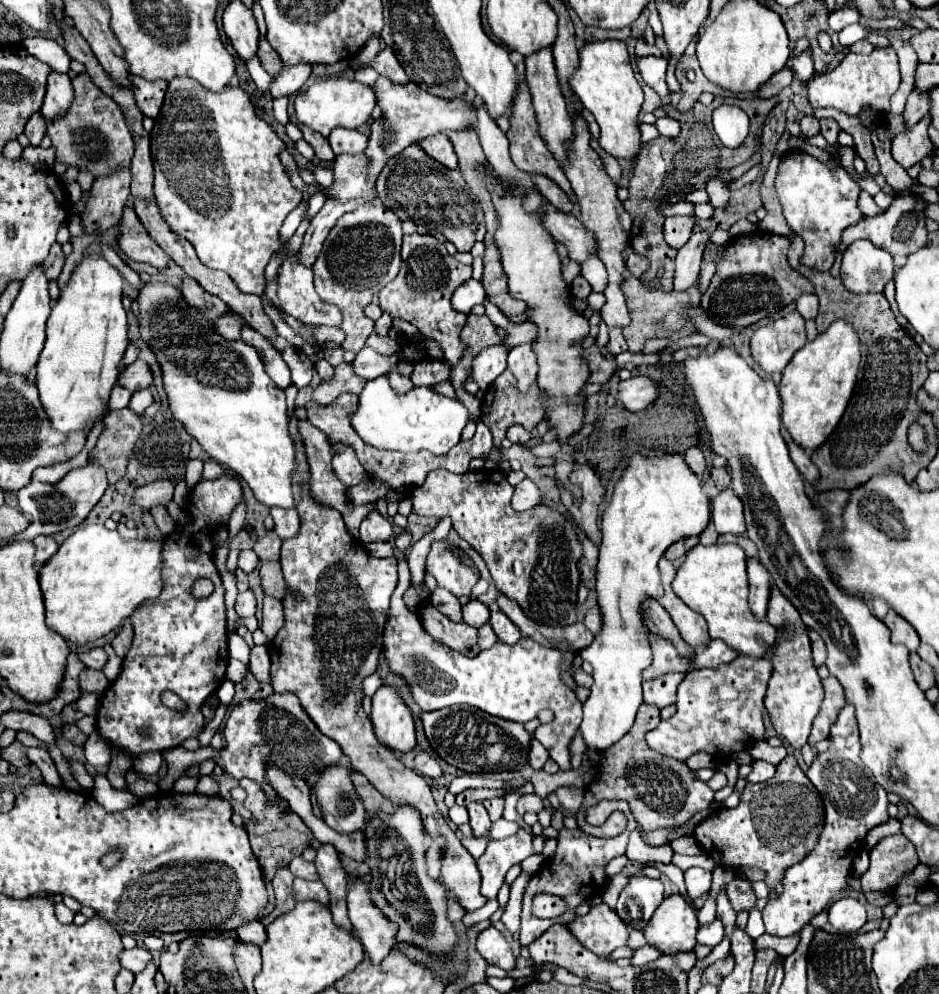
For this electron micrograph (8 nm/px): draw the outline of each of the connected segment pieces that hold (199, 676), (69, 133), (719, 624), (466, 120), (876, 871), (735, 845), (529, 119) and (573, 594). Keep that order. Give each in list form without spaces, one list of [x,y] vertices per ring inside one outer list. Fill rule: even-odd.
[[[217,477],[211,481],[199,481],[191,491],[189,491],[189,503],[187,503],[187,521],[183,527],[177,527],[173,533],[167,535],[161,551],[163,559],[163,591],[157,599],[145,601],[137,611],[133,611],[131,621],[133,621],[133,645],[123,661],[123,671],[119,677],[107,687],[103,693],[99,711],[97,711],[97,731],[111,743],[129,753],[131,757],[137,757],[139,753],[145,751],[165,751],[171,747],[181,745],[187,737],[197,737],[203,731],[203,715],[199,707],[205,703],[205,699],[219,689],[219,685],[225,679],[225,669],[227,669],[227,617],[225,617],[225,601],[223,601],[223,583],[221,575],[215,567],[213,553],[215,553],[215,541],[213,533],[221,527],[227,527],[231,511],[239,505],[241,501],[241,485],[233,477]],[[197,579],[211,579],[215,585],[215,591],[209,597],[197,599],[193,597],[191,589]],[[169,689],[173,693],[181,693],[181,699],[185,703],[183,709],[169,709],[161,703],[161,693]],[[145,727],[149,729],[149,735],[139,735],[137,729]]]
[[[75,77],[73,91],[75,95],[69,109],[53,123],[47,123],[47,135],[55,147],[57,161],[67,167],[77,167],[79,171],[89,171],[93,177],[105,177],[117,169],[127,169],[131,165],[135,145],[119,105],[89,77]]]
[[[735,543],[727,545],[697,545],[685,557],[683,565],[679,567],[673,583],[673,591],[677,597],[685,601],[687,607],[701,613],[709,625],[711,639],[721,639],[741,655],[749,655],[759,659],[767,653],[767,649],[775,643],[775,629],[767,621],[755,621],[753,613],[747,605],[747,557],[743,549]],[[757,635],[765,639],[765,645],[757,643]]]
[[[379,77],[371,89],[377,95],[377,103],[381,107],[381,117],[373,121],[373,133],[369,135],[369,145],[365,149],[365,155],[369,155],[369,175],[371,181],[381,171],[381,167],[393,157],[399,155],[405,147],[419,143],[421,139],[441,133],[441,131],[461,131],[461,129],[475,129],[477,127],[477,113],[475,105],[465,103],[463,99],[443,99],[435,97],[419,85],[411,83],[395,83],[387,77]]]
[[[901,833],[881,839],[869,851],[869,869],[861,875],[863,891],[881,891],[893,893],[899,881],[911,873],[919,859],[913,843],[905,839]]]
[[[787,755],[769,783],[747,783],[739,797],[739,805],[733,809],[721,807],[713,811],[695,827],[695,839],[705,855],[717,865],[737,867],[761,867],[767,873],[767,885],[773,893],[767,899],[781,895],[781,875],[785,867],[799,863],[817,843],[823,827],[823,801],[801,771],[793,755]]]
[[[521,81],[521,85],[519,85],[517,97],[513,101],[513,109],[511,109],[509,123],[511,123],[511,129],[507,131],[507,139],[509,139],[509,151],[511,151],[511,159],[513,159],[515,167],[519,167],[523,173],[529,173],[529,175],[537,173],[537,175],[545,175],[545,177],[553,179],[573,199],[575,195],[571,193],[571,185],[569,185],[567,177],[565,177],[563,169],[553,159],[553,153],[547,149],[545,141],[539,135],[537,121],[535,121],[535,113],[533,113],[533,107],[531,107],[531,93],[529,93],[529,87],[527,87],[525,81]]]
[[[441,469],[431,471],[421,487],[409,489],[413,513],[427,517],[435,515],[439,519],[449,515],[459,537],[463,537],[487,563],[497,591],[513,599],[529,619],[539,625],[573,625],[577,621],[577,585],[581,557],[581,543],[575,537],[573,525],[563,515],[543,505],[537,505],[525,513],[517,513],[511,507],[511,495],[513,487],[507,483],[503,471],[469,471],[455,475]]]

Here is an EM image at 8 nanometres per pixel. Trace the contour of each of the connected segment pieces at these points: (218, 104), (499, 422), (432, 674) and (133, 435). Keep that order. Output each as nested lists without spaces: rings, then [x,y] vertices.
[[[177,77],[169,83],[161,113],[157,115],[155,127],[151,131],[151,159],[153,159],[153,167],[155,167],[155,201],[157,201],[159,213],[163,215],[163,219],[169,223],[169,227],[177,235],[181,235],[183,239],[187,239],[195,247],[197,257],[205,267],[225,271],[243,293],[253,293],[253,295],[263,293],[265,283],[267,283],[265,281],[265,267],[267,267],[269,259],[281,249],[277,233],[279,233],[285,217],[301,203],[301,193],[291,185],[291,181],[289,181],[289,177],[279,161],[279,153],[283,149],[285,149],[285,143],[273,133],[273,129],[263,119],[257,117],[249,95],[241,87],[227,87],[223,93],[213,93],[189,77]]]
[[[505,369],[487,389],[485,397],[483,397],[483,407],[481,407],[481,421],[489,427],[489,431],[493,433],[493,441],[499,445],[499,441],[505,439],[505,433],[511,425],[523,425],[527,431],[531,431],[541,419],[543,419],[543,405],[539,401],[539,389],[537,385],[533,385],[527,393],[517,391],[515,387],[515,377],[509,369]]]
[[[399,557],[397,567],[399,583],[391,597],[383,631],[383,653],[389,671],[405,679],[405,683],[411,687],[413,701],[421,707],[421,711],[437,711],[451,705],[471,705],[489,715],[525,723],[535,719],[541,709],[551,709],[555,719],[537,729],[537,739],[549,749],[551,759],[559,765],[559,769],[569,771],[569,743],[581,725],[581,703],[575,693],[559,679],[559,665],[563,661],[571,663],[575,655],[539,645],[529,637],[521,637],[521,641],[515,645],[495,643],[491,649],[481,651],[477,657],[451,651],[449,647],[437,643],[423,629],[419,615],[405,605],[403,593],[411,585],[405,557]]]
[[[125,409],[109,411],[103,419],[105,429],[101,431],[93,455],[87,463],[97,463],[107,471],[107,481],[117,483],[127,469],[127,459],[133,453],[135,441],[141,433],[141,419]]]

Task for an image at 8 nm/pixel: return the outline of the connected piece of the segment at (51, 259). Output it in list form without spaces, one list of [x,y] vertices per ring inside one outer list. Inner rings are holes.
[[[58,244],[51,246],[50,252],[46,260],[42,263],[44,275],[49,280],[56,280],[62,271],[65,262],[65,255]]]

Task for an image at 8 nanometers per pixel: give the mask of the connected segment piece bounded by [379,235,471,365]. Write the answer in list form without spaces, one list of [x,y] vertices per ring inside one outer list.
[[[405,235],[401,257],[403,263],[399,275],[379,291],[381,309],[387,311],[393,319],[413,323],[427,339],[441,347],[445,363],[457,365],[463,351],[459,333],[467,323],[467,315],[451,307],[451,295],[455,287],[461,285],[461,275],[471,275],[471,267],[451,257],[445,245],[433,235]]]

